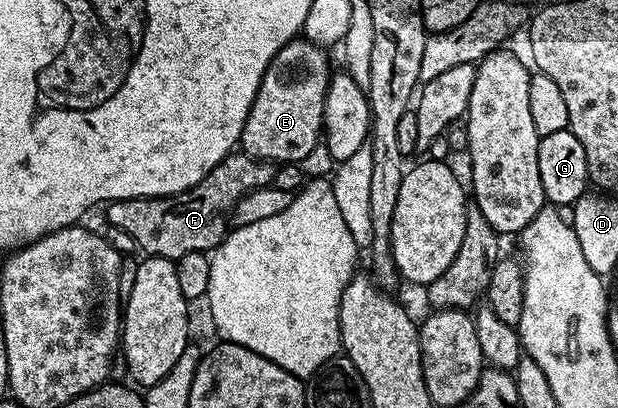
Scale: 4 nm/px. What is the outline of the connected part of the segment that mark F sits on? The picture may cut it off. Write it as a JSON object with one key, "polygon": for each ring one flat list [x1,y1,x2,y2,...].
{"polygon":[[230,153,223,161,219,161,219,165,215,165,215,169,211,169,211,173,203,177,203,181,199,181,199,185,178,195,155,195,151,199,114,199,104,208,105,219,115,230,122,231,135,246,142,247,146,256,158,255,176,261,185,253,209,253,225,238,227,216,232,212,233,206,247,193,270,186,274,170,274,164,268,159,252,159,244,153]]}

